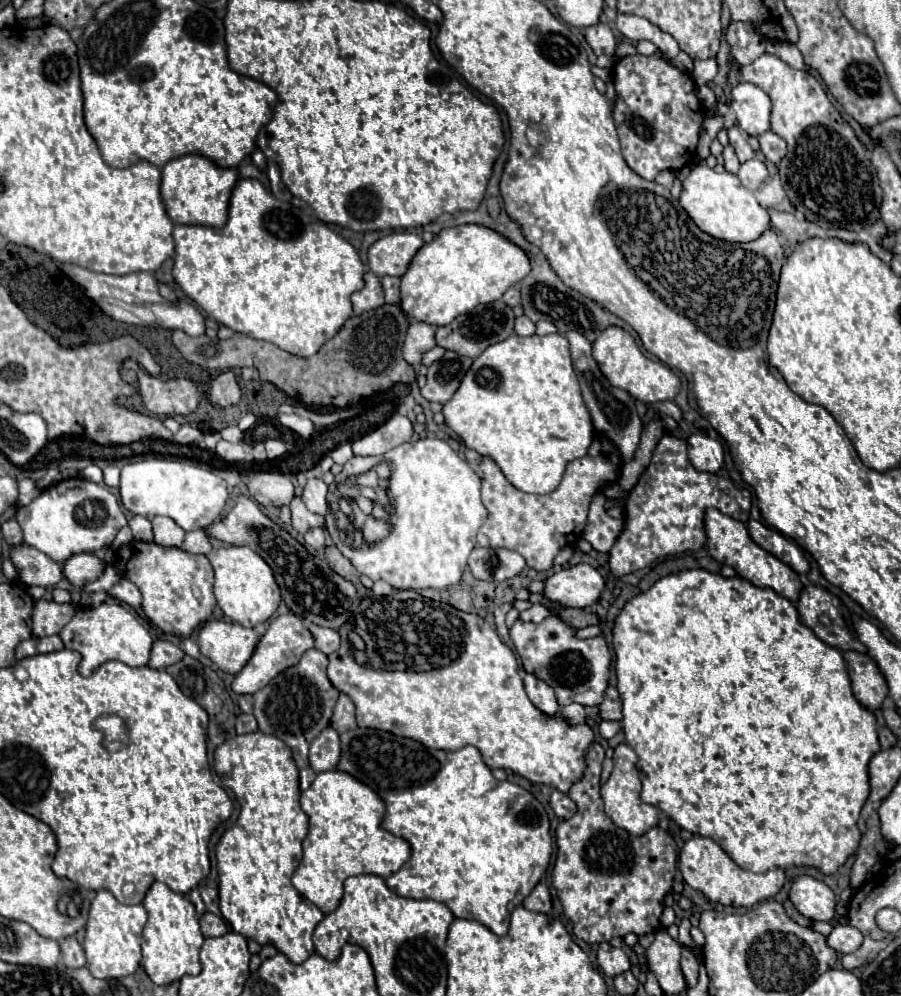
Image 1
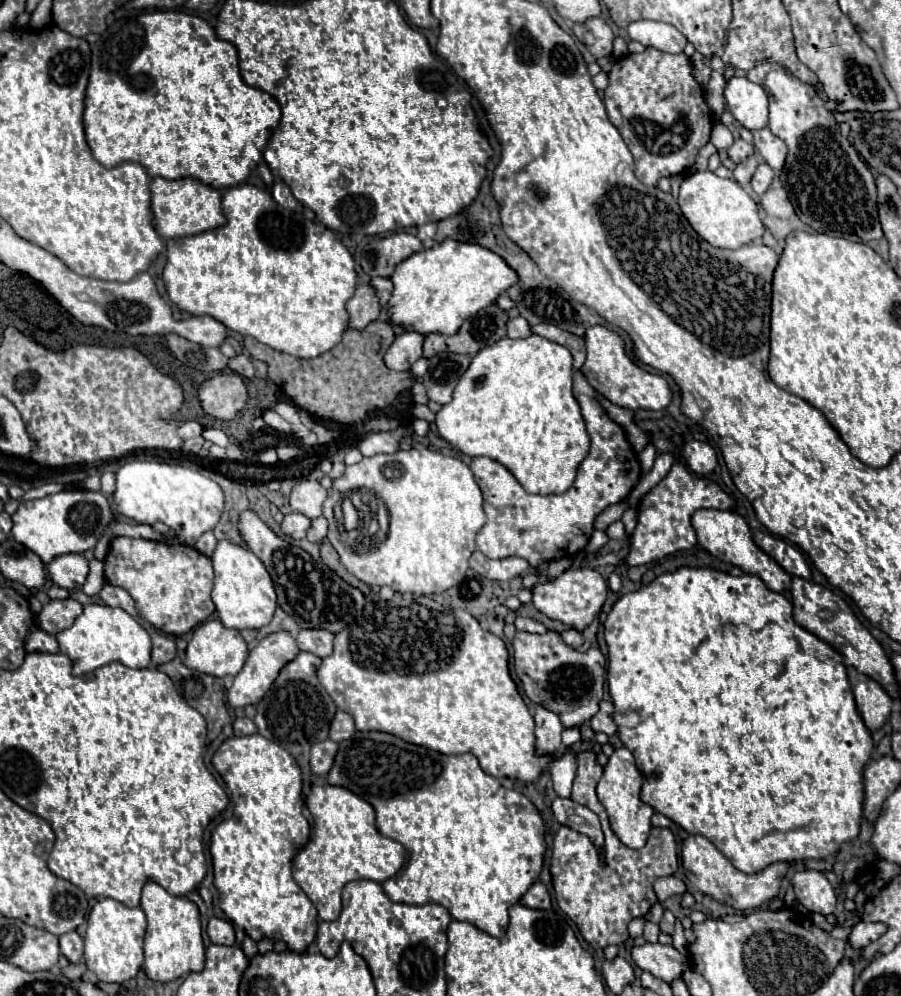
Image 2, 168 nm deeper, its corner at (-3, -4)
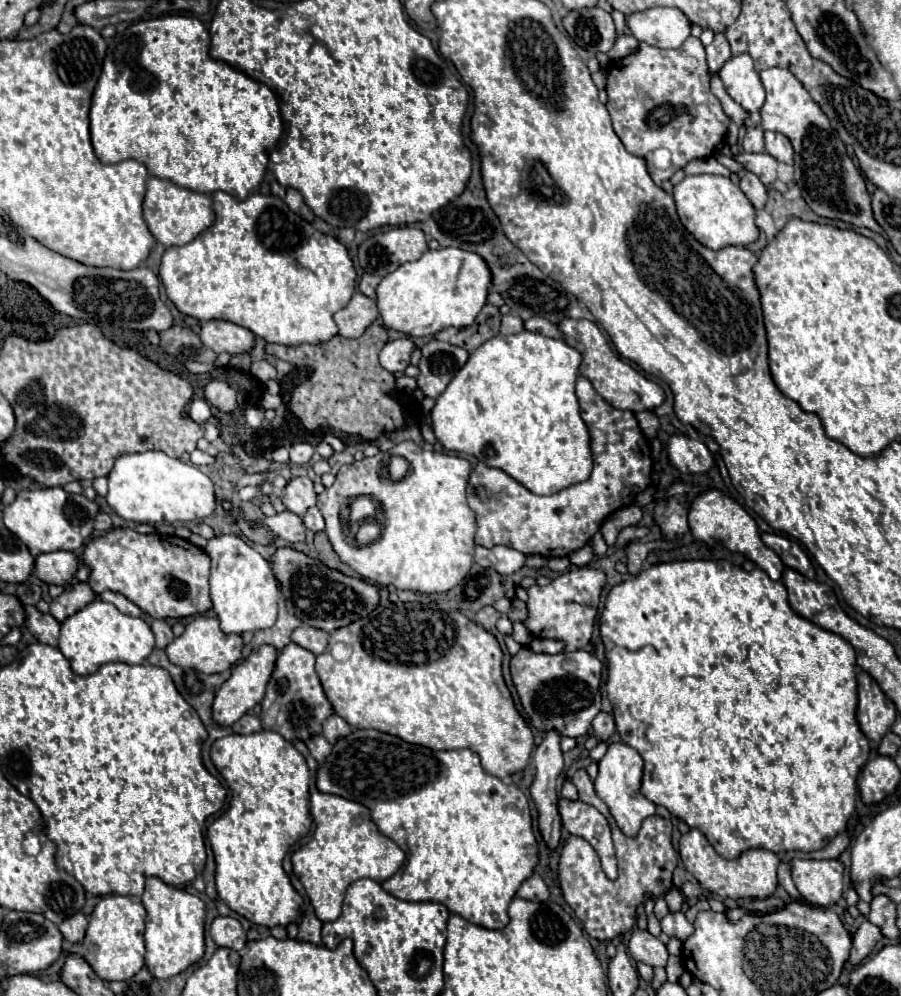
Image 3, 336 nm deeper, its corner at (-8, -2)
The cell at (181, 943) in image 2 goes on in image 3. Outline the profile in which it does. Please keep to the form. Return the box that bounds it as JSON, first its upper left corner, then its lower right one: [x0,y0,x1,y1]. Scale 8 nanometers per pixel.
[142,876,206,978]

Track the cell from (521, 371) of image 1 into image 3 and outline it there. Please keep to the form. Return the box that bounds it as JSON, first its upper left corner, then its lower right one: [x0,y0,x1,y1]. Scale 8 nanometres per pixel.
[432,332,592,494]

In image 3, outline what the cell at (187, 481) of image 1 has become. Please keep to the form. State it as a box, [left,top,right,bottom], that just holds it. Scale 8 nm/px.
[108,450,216,524]

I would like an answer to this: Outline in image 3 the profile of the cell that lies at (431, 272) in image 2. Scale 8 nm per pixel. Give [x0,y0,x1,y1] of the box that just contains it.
[376,248,492,338]

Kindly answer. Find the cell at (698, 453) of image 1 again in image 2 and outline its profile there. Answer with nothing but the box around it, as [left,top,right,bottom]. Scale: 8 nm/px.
[683,440,717,476]

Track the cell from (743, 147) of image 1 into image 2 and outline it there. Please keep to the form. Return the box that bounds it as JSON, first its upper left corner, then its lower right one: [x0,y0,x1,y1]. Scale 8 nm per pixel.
[733,156,759,196]

